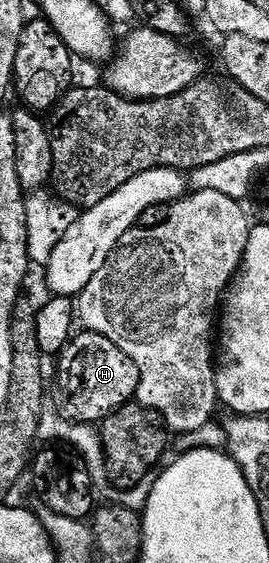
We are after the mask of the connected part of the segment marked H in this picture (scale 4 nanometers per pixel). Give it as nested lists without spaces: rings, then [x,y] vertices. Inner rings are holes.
[[[83,330],[75,334],[57,359],[58,391],[62,394],[62,411],[66,414],[63,416],[75,423],[101,424],[113,411],[137,396],[138,386],[144,377],[128,353],[95,331]]]

